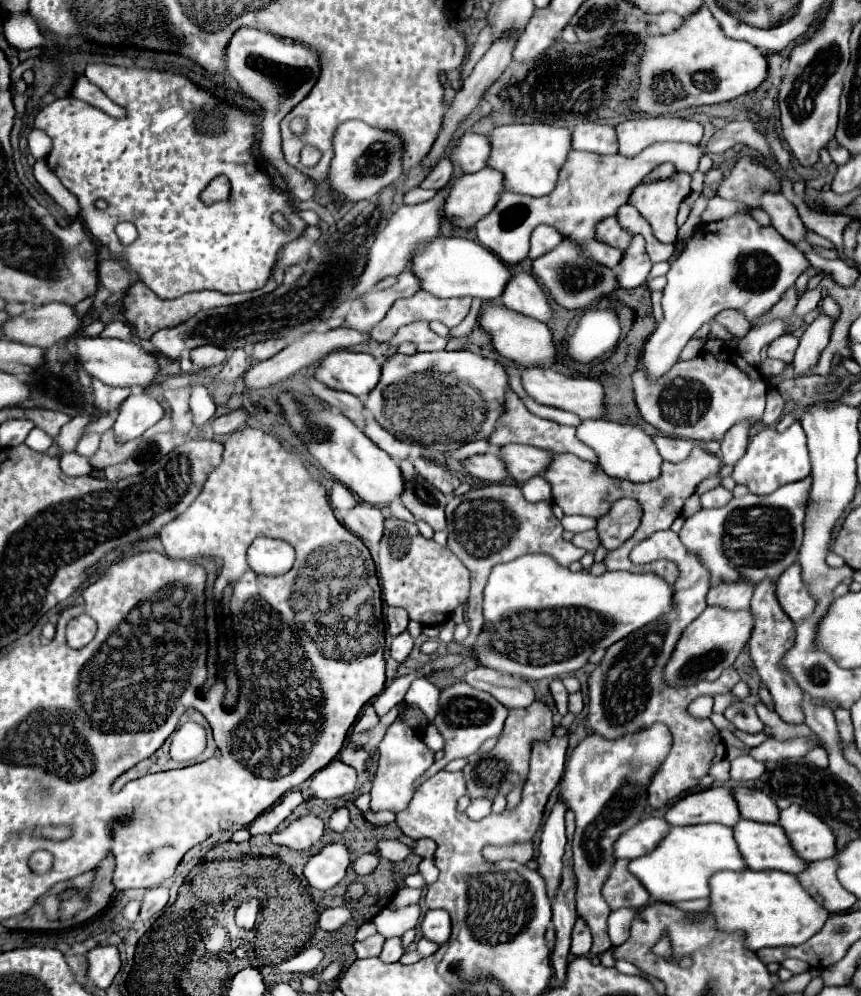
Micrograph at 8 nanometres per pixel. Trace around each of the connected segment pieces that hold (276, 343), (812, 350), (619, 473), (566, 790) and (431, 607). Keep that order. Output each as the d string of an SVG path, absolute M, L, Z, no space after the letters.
M264 340L264 342L258 342L252 350L252 358L254 360L266 360L266 358L272 358L274 354L278 354L282 348L286 346L286 340Z
M820 314L802 334L800 338L800 346L796 350L796 356L792 360L794 372L796 374L804 374L808 370L812 370L818 364L818 358L822 354L822 350L828 346L830 342L830 332L832 332L834 320L826 314Z
M590 418L590 420L582 420L582 424L576 428L576 436L596 452L598 466L608 476L630 480L630 482L650 482L660 476L662 456L658 454L652 438L636 426Z
M652 724L632 736L620 736L620 740L604 740L604 736L588 734L566 760L564 776L560 780L558 796L564 800L566 808L576 814L574 832L574 872L578 878L576 906L578 916L586 920L592 930L594 942L590 954L602 954L612 948L606 920L610 908L602 896L604 880L616 862L614 842L628 828L636 826L648 806L648 784L656 774L656 768L666 760L672 748L672 734L664 724Z
M398 518L386 520L384 536L380 540L378 574L384 602L388 606L404 608L410 620L416 620L422 626L442 626L450 614L468 600L470 592L470 572L452 550L424 538L416 524Z

